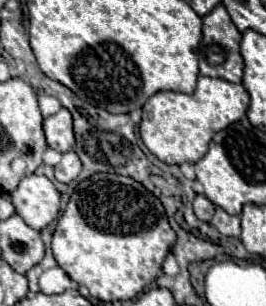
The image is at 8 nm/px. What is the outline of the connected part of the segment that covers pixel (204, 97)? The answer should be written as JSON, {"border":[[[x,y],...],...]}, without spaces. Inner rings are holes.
{"border":[[[199,77],[197,89],[191,95],[177,91],[159,91],[143,105],[139,135],[145,147],[163,163],[195,163],[205,153],[213,135],[233,121],[239,121],[249,107],[249,93],[243,85],[225,79]]]}

